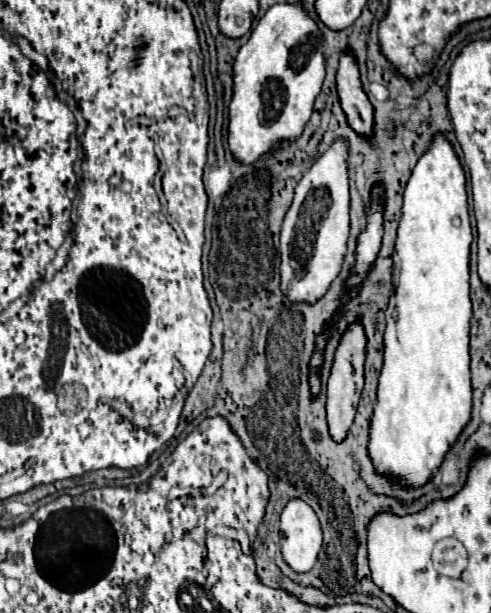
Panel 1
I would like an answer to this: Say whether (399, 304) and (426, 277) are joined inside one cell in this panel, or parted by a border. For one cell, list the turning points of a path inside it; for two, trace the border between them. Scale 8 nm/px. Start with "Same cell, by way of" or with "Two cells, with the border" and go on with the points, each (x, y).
Same cell, by way of (414, 294)

